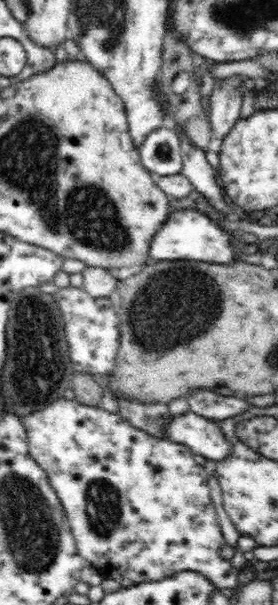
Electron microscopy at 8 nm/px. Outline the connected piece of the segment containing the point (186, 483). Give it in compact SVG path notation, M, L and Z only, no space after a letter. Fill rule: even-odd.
M59 399L51 405L47 405L46 409L24 416L21 418L21 423L28 435L28 454L47 472L49 483L61 500L71 526L78 554L85 560L86 564L95 567L103 579L114 579L120 583L121 587L128 588L145 582L161 581L163 578L171 577L174 573L194 571L206 576L218 589L231 589L238 584L237 575L240 570L235 569L232 562L225 560L220 554L221 547L226 545L226 542L211 500L211 493L209 492L211 489L207 482L208 474L203 466L195 462L195 454L189 450L189 447L149 435L146 431L130 425L130 422L118 413L113 414L100 407L82 405L76 399Z

